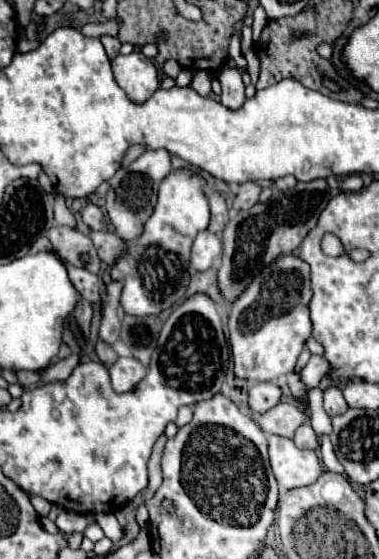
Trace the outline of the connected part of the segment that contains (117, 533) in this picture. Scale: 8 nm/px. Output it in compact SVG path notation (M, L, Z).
M100 512L100 514L94 516L94 520L102 526L104 534L106 534L112 542L118 542L118 540L124 536L124 528L118 524L118 520L116 520L114 514L104 514L104 512Z

